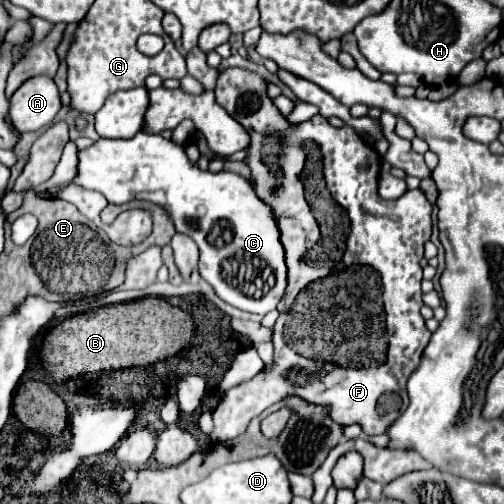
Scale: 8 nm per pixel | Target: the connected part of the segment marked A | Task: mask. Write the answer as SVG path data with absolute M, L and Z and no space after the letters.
M32 77L22 83L10 99L10 117L20 133L52 125L62 109L60 93L50 77Z

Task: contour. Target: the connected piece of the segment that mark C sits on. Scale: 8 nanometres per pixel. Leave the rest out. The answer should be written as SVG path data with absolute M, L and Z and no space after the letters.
M138 133L132 139L98 139L92 147L78 153L78 177L74 179L76 185L86 189L100 191L110 203L124 205L130 201L150 201L162 207L178 233L192 237L200 249L198 271L202 279L206 279L216 295L234 305L236 309L266 315L274 311L278 301L286 289L286 263L284 263L284 249L280 243L280 231L272 217L272 211L266 203L262 203L252 185L238 173L232 171L202 171L196 163L192 163L182 145L176 145L162 135Z

